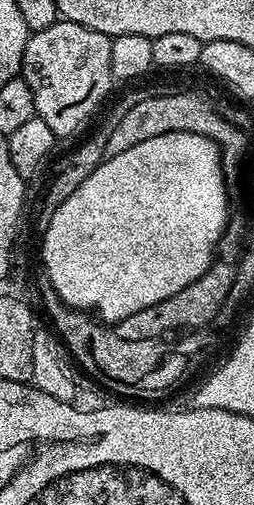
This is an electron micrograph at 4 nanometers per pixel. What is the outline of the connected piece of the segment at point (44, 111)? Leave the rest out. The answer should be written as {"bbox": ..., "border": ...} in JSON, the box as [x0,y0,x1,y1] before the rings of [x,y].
{"bbox":[19,19,115,139],"border":[[[59,19],[43,31],[30,33],[23,51],[19,76],[35,95],[37,116],[51,127],[58,139],[69,137],[97,108],[115,85],[111,71],[111,43],[113,38],[91,27]]]}

